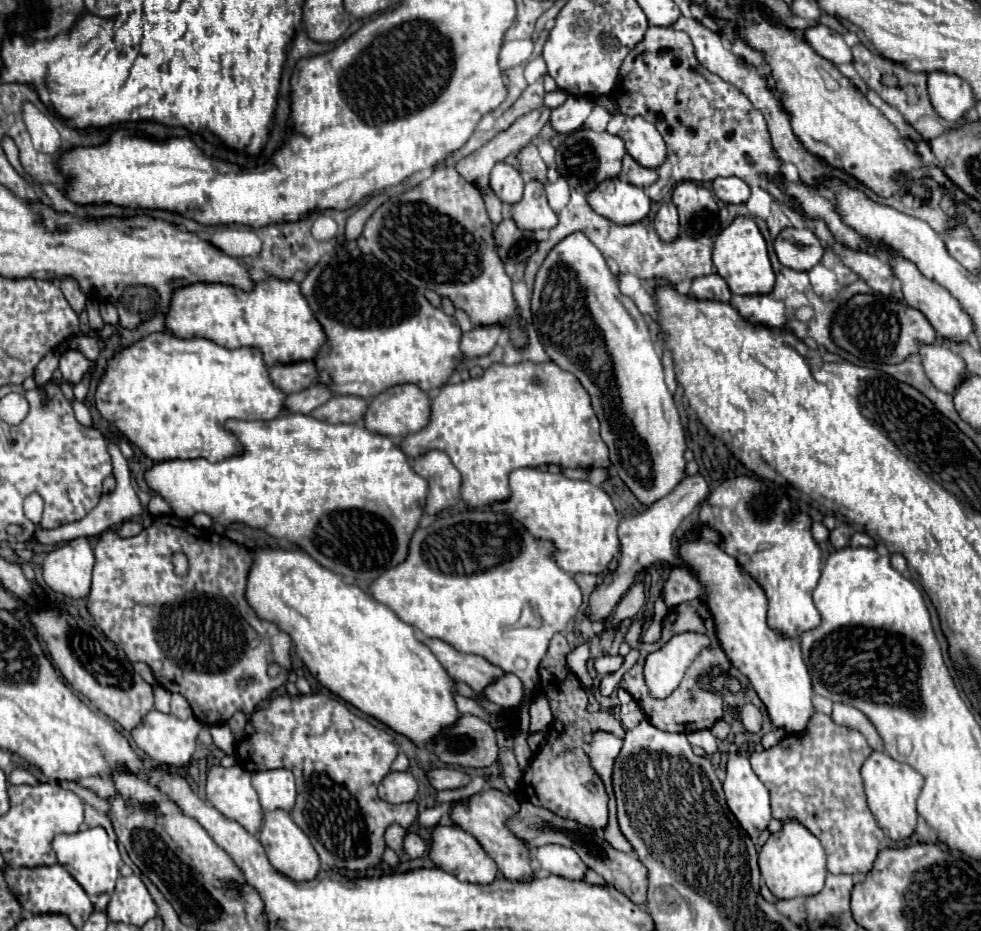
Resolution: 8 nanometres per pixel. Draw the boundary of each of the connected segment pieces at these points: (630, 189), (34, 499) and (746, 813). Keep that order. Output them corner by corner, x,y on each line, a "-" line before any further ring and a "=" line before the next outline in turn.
618,177
598,183
586,199
598,215
620,225
642,221
650,213
650,199
644,189
620,181
=
116,443
110,445
110,455
112,455
114,477
116,477
116,489
114,489
114,495
112,495
112,493
102,495
98,507
94,507
84,519
74,521
74,523
66,523
66,525
60,525
60,527
54,527
54,529
40,527
37,510
43,510
43,500
40,496
36,496
38,493
33,493
26,497
24,500
24,514
36,525
36,531
34,531
32,539
30,539
32,543
36,541
36,543
40,543
40,545
60,545
60,543
68,543
68,541
72,541
72,539
80,539
80,537
86,537
86,539
90,539
90,537
98,537
98,535
102,535
104,531
108,531
108,529
112,529
112,527
118,527
118,525
122,525
124,521
132,521
132,519
136,519
136,517
140,517
140,515
144,513
144,507
142,507
142,503
140,503
140,499
138,499
138,495
136,495
136,491
134,491
134,487
132,487
132,483
130,483
128,463
126,463
126,459
124,459
124,455
120,453
120,449
118,449
=
736,753
730,755
724,793
728,807
736,815
742,829
752,839
758,839
758,835
768,827
772,819
770,799
768,789
752,771
750,761
746,757
740,757

